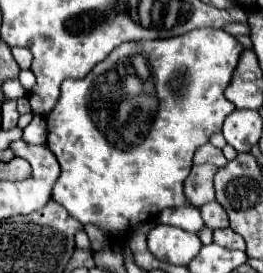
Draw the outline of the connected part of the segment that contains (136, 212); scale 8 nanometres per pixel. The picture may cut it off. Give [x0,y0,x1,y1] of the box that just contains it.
[47,29,243,241]

